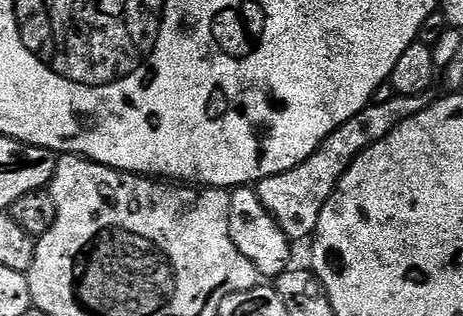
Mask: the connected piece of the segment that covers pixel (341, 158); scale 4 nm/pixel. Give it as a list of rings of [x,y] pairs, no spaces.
[[[396,95],[390,102],[367,104],[346,124],[341,124],[322,143],[322,147],[317,148],[304,162],[300,162],[292,170],[272,174],[268,178],[259,180],[256,191],[260,202],[269,210],[274,221],[282,227],[284,234],[290,237],[291,241],[309,241],[320,222],[320,214],[324,210],[328,198],[338,187],[340,178],[344,178],[351,162],[365,148],[370,148],[376,142],[388,138],[388,134],[392,134],[392,130],[396,130],[396,126],[400,126],[408,118],[423,112],[427,103],[426,96]]]

